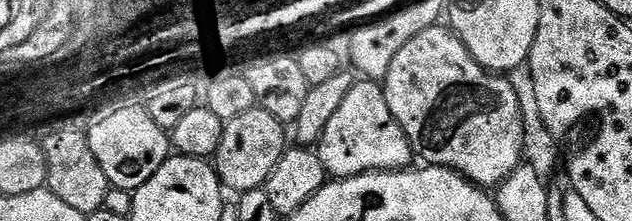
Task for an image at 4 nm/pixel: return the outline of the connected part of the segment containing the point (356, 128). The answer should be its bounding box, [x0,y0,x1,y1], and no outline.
[317,79,417,179]

